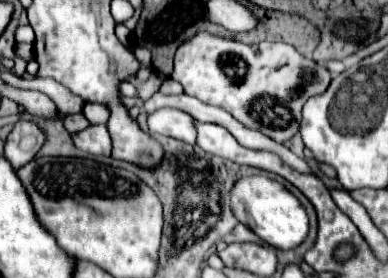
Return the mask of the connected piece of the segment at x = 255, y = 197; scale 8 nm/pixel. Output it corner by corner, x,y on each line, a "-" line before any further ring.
262,175
244,177
234,185
232,209
240,223
252,229
264,243
282,251
296,249
300,243
306,241
310,231
308,215
306,215
306,209
300,205
300,201
284,185

